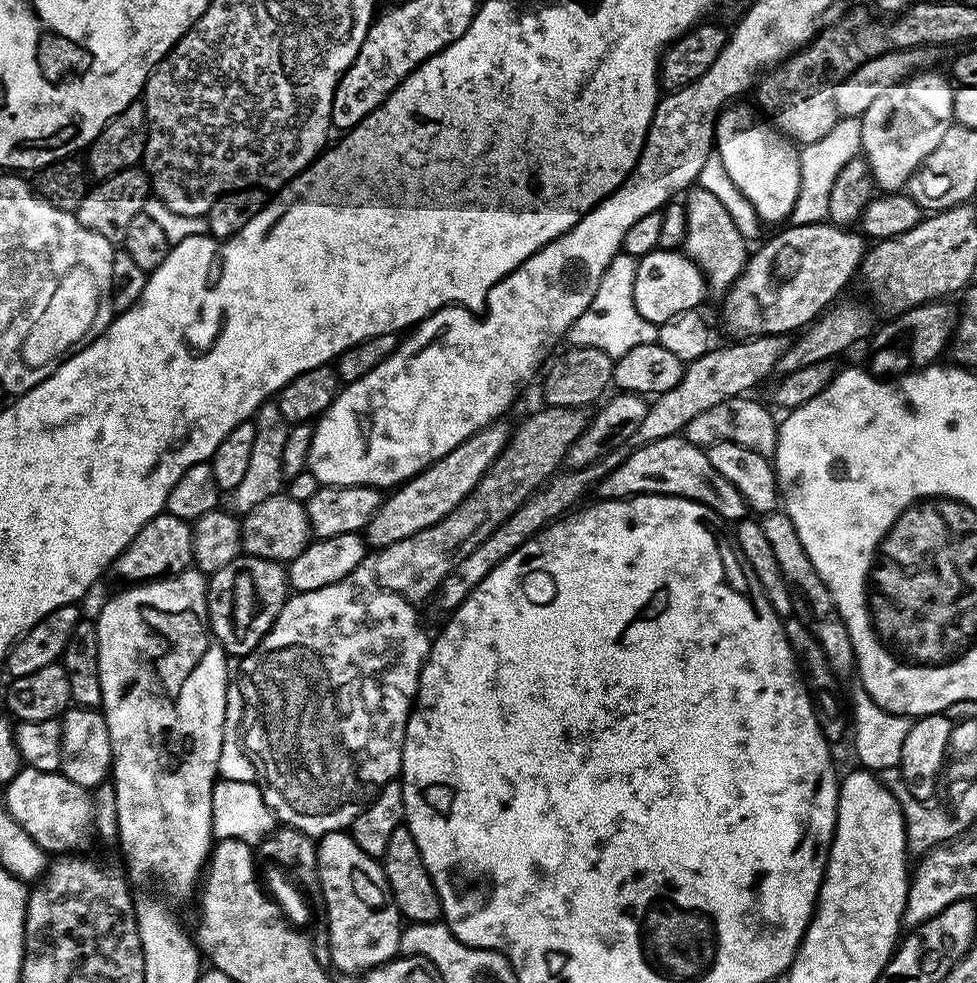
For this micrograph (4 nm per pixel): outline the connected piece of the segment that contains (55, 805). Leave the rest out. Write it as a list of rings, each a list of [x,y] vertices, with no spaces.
[[[24,766],[3,792],[2,802],[14,822],[34,838],[45,854],[76,854],[94,840],[93,793],[78,786],[78,782],[70,782],[63,772],[43,772]]]

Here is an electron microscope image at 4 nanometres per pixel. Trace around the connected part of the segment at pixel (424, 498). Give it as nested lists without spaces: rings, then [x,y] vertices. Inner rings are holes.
[[[501,418],[492,421],[482,430],[478,430],[462,446],[450,450],[446,458],[434,462],[425,472],[419,472],[411,480],[399,485],[391,493],[392,496],[381,503],[378,514],[370,518],[366,529],[366,540],[373,549],[379,550],[394,542],[402,542],[402,538],[410,538],[410,534],[418,534],[418,530],[426,530],[426,526],[434,526],[450,514],[450,510],[458,507],[466,497],[478,486],[478,482],[490,470],[490,466],[502,454],[508,444],[510,424]]]

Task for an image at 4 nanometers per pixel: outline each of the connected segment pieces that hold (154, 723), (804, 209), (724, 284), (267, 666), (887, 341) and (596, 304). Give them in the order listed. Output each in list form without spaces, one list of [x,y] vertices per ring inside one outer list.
[[[185,570],[176,576],[165,576],[159,580],[149,580],[147,584],[137,584],[123,589],[112,596],[100,608],[100,617],[94,620],[96,626],[96,645],[98,646],[98,666],[102,682],[102,711],[106,730],[110,730],[112,747],[112,771],[110,783],[116,792],[116,834],[118,845],[128,859],[126,872],[133,881],[157,880],[176,900],[184,900],[197,891],[202,873],[212,855],[214,835],[212,831],[211,796],[218,781],[218,754],[222,754],[222,730],[226,714],[226,690],[230,683],[228,677],[229,657],[211,628],[208,627],[208,582],[205,573]]]
[[[846,116],[836,121],[834,130],[818,142],[803,145],[800,152],[800,193],[791,214],[791,219],[798,224],[818,224],[828,220],[830,190],[834,187],[834,178],[838,170],[846,166],[854,157],[861,155],[862,122],[858,116]]]
[[[693,187],[683,201],[686,210],[686,238],[682,251],[699,266],[707,291],[723,294],[742,274],[750,255],[750,247],[744,241],[731,210],[710,189],[700,187]]]
[[[361,566],[346,574],[342,582],[322,586],[322,590],[289,595],[274,626],[270,626],[262,642],[258,642],[256,649],[239,661],[241,678],[239,677],[238,683],[244,695],[242,739],[248,755],[256,761],[257,769],[262,770],[258,780],[262,785],[264,802],[281,825],[302,830],[313,838],[347,829],[354,822],[354,818],[358,818],[362,809],[375,798],[377,792],[399,777],[406,722],[408,715],[412,713],[412,705],[416,703],[416,692],[420,689],[420,672],[428,661],[430,647],[430,636],[424,633],[416,608],[413,601],[383,588],[371,567]]]
[[[947,299],[931,300],[929,304],[919,304],[913,308],[907,308],[906,311],[893,315],[889,324],[881,323],[876,331],[870,337],[870,345],[872,344],[872,353],[868,356],[867,371],[872,375],[881,378],[895,378],[897,376],[905,376],[907,372],[918,372],[922,368],[926,368],[937,363],[936,360],[940,355],[945,355],[946,349],[949,347],[950,341],[955,333],[958,323],[958,308],[956,308]]]
[[[621,254],[613,258],[602,282],[598,286],[598,294],[594,294],[594,302],[580,315],[578,322],[567,334],[573,345],[582,348],[597,348],[613,358],[626,354],[626,350],[634,350],[634,346],[657,343],[657,325],[646,322],[642,314],[638,314],[638,306],[634,306],[634,278],[638,260],[635,256]]]

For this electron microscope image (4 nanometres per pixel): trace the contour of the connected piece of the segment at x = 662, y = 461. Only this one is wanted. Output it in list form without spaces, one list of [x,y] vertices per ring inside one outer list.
[[[687,435],[667,436],[641,448],[633,448],[625,460],[600,479],[594,489],[600,500],[628,500],[632,496],[677,496],[698,502],[720,515],[725,522],[743,520],[749,515],[748,503],[723,474],[710,463],[707,451],[690,443]]]

